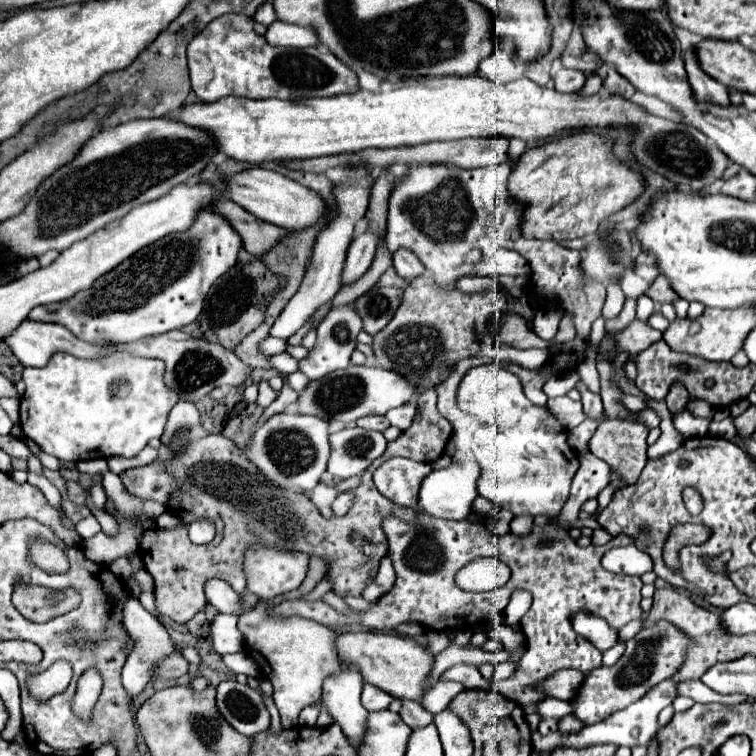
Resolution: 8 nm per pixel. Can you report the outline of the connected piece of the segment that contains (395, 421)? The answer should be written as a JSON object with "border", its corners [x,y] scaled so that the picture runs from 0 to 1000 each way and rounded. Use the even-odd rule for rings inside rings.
{"border":[[[542,532],[542,534],[534,534],[532,540],[521,540],[521,542],[511,545],[511,553],[516,556],[519,563],[537,569],[545,561],[548,548],[550,548],[550,532]]]}

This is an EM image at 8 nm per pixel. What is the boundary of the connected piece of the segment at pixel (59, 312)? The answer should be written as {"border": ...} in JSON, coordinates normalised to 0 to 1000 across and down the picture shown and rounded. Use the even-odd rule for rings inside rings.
{"border":[[[267,278],[249,304],[222,310],[193,325],[177,341],[130,368],[122,381],[74,402],[48,405],[37,421],[82,429],[98,444],[122,455],[132,450],[167,455],[217,442],[262,421],[278,378],[312,349],[317,328],[320,320],[312,304],[294,286]]]}

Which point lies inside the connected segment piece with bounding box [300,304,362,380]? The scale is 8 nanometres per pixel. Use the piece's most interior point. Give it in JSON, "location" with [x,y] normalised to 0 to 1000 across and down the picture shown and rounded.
{"location":[446,442]}

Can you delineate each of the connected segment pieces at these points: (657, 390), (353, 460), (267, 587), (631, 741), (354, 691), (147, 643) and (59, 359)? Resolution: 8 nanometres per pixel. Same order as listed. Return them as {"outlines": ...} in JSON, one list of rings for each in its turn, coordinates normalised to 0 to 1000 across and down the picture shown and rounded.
{"outlines":[[[[870,450],[865,452],[860,460],[849,463],[844,471],[841,471],[841,481],[844,481],[844,500],[841,500],[841,511],[860,526],[868,529],[878,529],[881,521],[886,519],[889,508],[897,503],[897,489],[892,487],[897,479],[913,479],[913,471],[910,468],[897,468],[892,466],[878,450]]],[[[455,566],[437,577],[439,603],[434,611],[434,624],[442,627],[444,635],[455,635],[471,627],[481,627],[481,622],[508,601],[511,579],[505,571],[479,569],[479,566]]],[[[328,725],[323,738],[323,754],[328,762],[328,780],[341,788],[341,794],[360,794],[370,786],[392,780],[407,754],[407,735],[399,730],[365,730],[352,725]]],[[[878,899],[873,905],[868,905],[849,926],[844,926],[841,931],[820,939],[820,942],[812,942],[812,947],[807,947],[804,952],[796,952],[786,960],[772,960],[767,963],[765,968],[757,968],[757,971],[743,971],[741,966],[730,968],[718,974],[712,967],[704,971],[704,987],[708,993],[725,993],[733,992],[733,989],[743,989],[743,987],[762,987],[762,989],[772,989],[772,987],[783,987],[783,984],[796,984],[796,981],[810,981],[815,987],[831,987],[831,989],[839,989],[839,987],[857,987],[860,979],[865,976],[868,966],[870,966],[870,944],[876,937],[886,934],[889,926],[894,923],[894,902],[889,899]]],[[[455,881],[447,894],[431,897],[426,907],[426,926],[431,934],[431,942],[439,947],[439,952],[452,963],[458,979],[468,992],[479,984],[481,968],[484,968],[484,950],[487,939],[476,929],[479,915],[479,894],[466,881]]],[[[172,790],[169,796],[164,799],[164,828],[172,839],[172,844],[177,847],[177,857],[175,857],[167,878],[164,878],[161,905],[164,905],[164,910],[169,913],[172,921],[183,921],[190,913],[190,907],[201,899],[204,881],[209,878],[209,873],[222,868],[225,860],[238,862],[238,857],[230,852],[230,847],[225,844],[220,831],[209,823],[209,817],[201,815],[196,807],[190,807],[190,802],[183,796],[183,791]]],[[[146,463],[130,476],[111,476],[87,466],[74,466],[56,487],[33,485],[32,524],[26,526],[26,563],[32,577],[45,582],[61,601],[93,614],[114,606],[180,603],[201,579],[212,579],[225,542],[235,532],[235,521],[217,508],[214,476],[175,471],[161,463]]]]}

